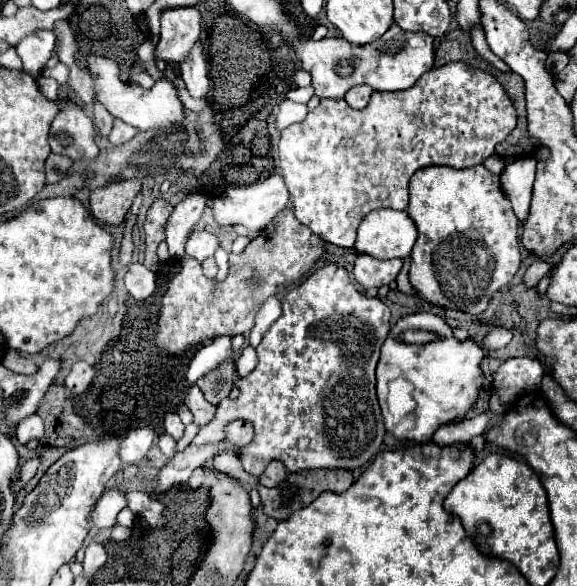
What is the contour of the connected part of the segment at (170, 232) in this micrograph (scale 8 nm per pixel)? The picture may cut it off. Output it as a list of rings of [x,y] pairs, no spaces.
[[[192,194],[186,196],[180,204],[176,204],[174,212],[170,214],[164,234],[166,234],[166,244],[170,248],[170,256],[180,260],[184,256],[184,242],[196,222],[200,220],[204,210],[204,196],[202,194]]]

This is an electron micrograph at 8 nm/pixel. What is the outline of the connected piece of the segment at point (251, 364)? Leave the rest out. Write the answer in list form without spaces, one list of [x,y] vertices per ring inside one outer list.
[[[246,346],[240,354],[240,358],[236,360],[236,370],[238,370],[238,376],[248,376],[258,364],[258,356],[256,356],[256,350],[252,346]]]

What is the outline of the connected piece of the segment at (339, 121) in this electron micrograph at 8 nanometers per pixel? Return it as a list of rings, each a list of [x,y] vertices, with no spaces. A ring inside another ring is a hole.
[[[450,62],[432,68],[408,90],[374,92],[368,106],[362,110],[354,110],[346,100],[322,100],[302,122],[282,130],[280,168],[296,218],[322,240],[342,248],[352,248],[356,242],[356,230],[368,212],[376,208],[406,210],[408,180],[418,168],[432,164],[452,168],[476,166],[494,154],[496,144],[502,142],[514,126],[516,110],[500,82],[484,70],[472,68],[464,62]]]

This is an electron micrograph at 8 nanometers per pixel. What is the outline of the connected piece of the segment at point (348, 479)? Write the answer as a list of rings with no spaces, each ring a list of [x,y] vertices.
[[[326,468],[326,470],[302,470],[302,472],[294,472],[288,474],[284,478],[284,482],[280,482],[280,486],[274,488],[260,488],[260,498],[264,504],[264,514],[272,516],[274,520],[286,520],[290,514],[294,514],[300,508],[310,506],[322,492],[332,490],[332,492],[344,492],[350,488],[350,484],[354,482],[354,476],[350,470],[336,470],[336,468]]]

